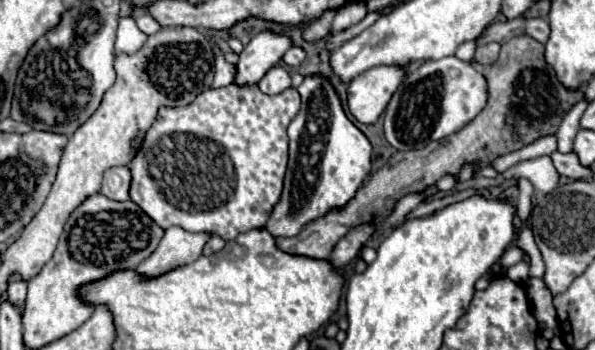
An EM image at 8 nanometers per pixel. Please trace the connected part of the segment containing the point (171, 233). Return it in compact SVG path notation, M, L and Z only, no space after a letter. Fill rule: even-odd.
M171 226L165 230L165 236L159 242L157 250L137 266L137 272L145 276L159 276L177 266L191 264L201 256L203 246L209 238L211 234L207 232L193 234L179 226Z

